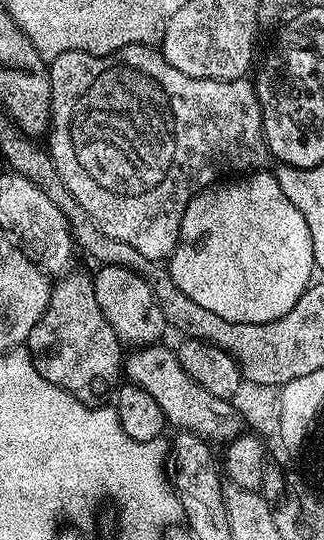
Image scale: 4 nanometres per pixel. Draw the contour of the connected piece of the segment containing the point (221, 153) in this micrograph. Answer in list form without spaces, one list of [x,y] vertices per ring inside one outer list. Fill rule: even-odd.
[[[128,44],[110,56],[92,56],[86,52],[68,52],[59,54],[49,64],[49,81],[51,82],[51,123],[47,133],[47,151],[55,162],[55,170],[59,170],[59,178],[63,178],[63,186],[71,190],[75,202],[87,210],[87,214],[111,238],[133,246],[143,254],[143,258],[158,262],[168,261],[172,256],[177,239],[181,233],[183,214],[190,202],[205,188],[208,188],[222,179],[221,171],[234,164],[241,168],[244,164],[253,170],[261,170],[270,163],[269,147],[263,134],[263,118],[259,110],[257,89],[248,79],[239,80],[200,80],[187,78],[187,74],[175,70],[171,62],[156,47],[147,44]]]

